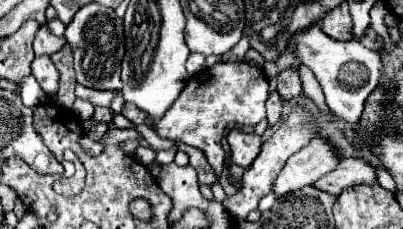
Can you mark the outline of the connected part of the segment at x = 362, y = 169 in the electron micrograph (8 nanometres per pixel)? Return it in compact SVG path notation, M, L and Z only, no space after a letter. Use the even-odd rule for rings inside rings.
M344 158L332 172L316 180L314 186L332 196L338 196L344 188L360 182L376 182L374 168L362 158Z

